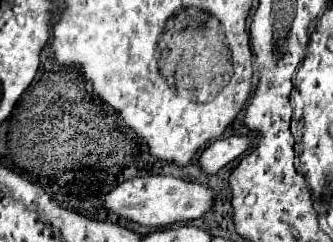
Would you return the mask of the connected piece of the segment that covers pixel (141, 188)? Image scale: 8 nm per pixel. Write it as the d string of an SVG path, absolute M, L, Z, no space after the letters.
M145 176L145 178L133 178L117 188L113 188L109 194L105 194L103 204L105 208L113 210L115 214L139 222L143 226L167 226L173 222L185 222L201 218L205 212L213 208L215 192L209 186L197 184L197 182L185 182L181 178L173 176Z

